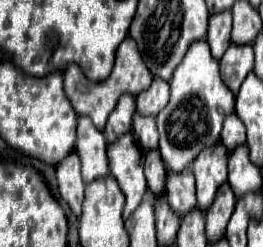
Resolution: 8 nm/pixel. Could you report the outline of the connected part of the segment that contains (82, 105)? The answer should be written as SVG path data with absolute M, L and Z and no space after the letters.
M128 36L116 50L116 62L114 62L114 68L110 72L110 76L102 82L92 82L84 76L82 68L78 64L68 64L68 68L64 70L64 90L66 90L66 96L68 100L72 102L76 114L86 114L92 118L94 126L98 130L104 130L106 126L106 120L108 120L108 114L114 110L116 106L116 100L124 94L124 92L130 92L130 94L140 94L142 90L146 90L152 82L152 74L148 70L148 66L144 64L144 60L140 58L140 52L136 48L136 42L132 42L132 38Z

